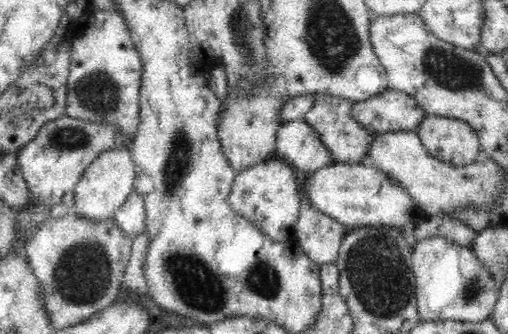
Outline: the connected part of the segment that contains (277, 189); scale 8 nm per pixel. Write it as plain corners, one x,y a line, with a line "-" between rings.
264,160
238,172
231,188
229,203
241,219
254,224
263,236
284,243
293,239
301,209
301,197
300,174
283,160

